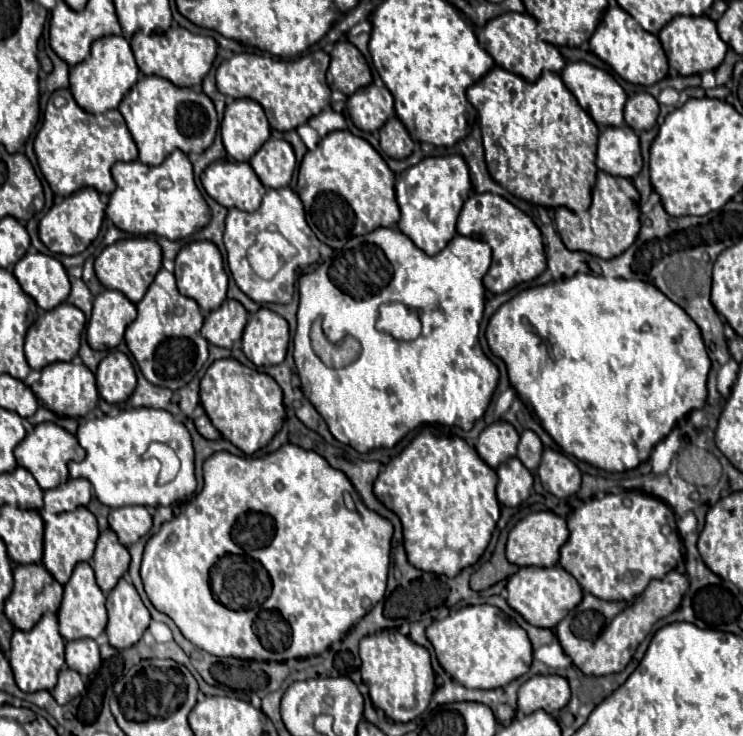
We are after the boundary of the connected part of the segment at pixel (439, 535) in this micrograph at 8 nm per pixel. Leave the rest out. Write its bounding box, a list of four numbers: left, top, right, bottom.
[374,428,496,578]

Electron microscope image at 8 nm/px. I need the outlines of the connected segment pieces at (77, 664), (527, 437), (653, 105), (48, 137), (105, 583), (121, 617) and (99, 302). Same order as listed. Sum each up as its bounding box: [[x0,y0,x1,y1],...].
[[66,638,100,676],[518,430,542,474],[624,92,658,132],[34,90,138,196],[92,530,130,594],[106,580,150,650],[86,290,136,350]]

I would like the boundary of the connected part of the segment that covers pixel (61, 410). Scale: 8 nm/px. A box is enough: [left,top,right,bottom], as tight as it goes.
[32,362,98,418]

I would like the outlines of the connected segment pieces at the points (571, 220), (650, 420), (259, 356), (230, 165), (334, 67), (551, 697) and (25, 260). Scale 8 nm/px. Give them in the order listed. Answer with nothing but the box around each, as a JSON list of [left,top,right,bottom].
[[556,172,640,260],[486,274,710,472],[242,308,288,366],[202,158,266,212],[326,42,372,96],[518,676,570,714],[14,252,70,310]]

